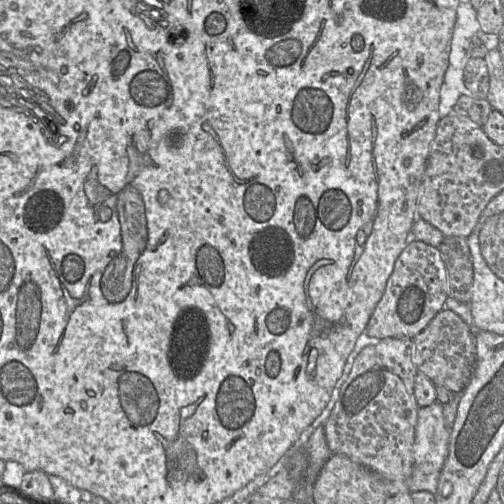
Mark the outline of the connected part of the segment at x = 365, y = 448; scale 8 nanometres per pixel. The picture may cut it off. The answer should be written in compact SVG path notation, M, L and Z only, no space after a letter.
M386 338L364 347L354 360L351 372L323 427L331 455L346 455L385 478L407 482L407 485L414 468L414 441L418 419L418 404L414 393L418 369L414 363L413 339Z

